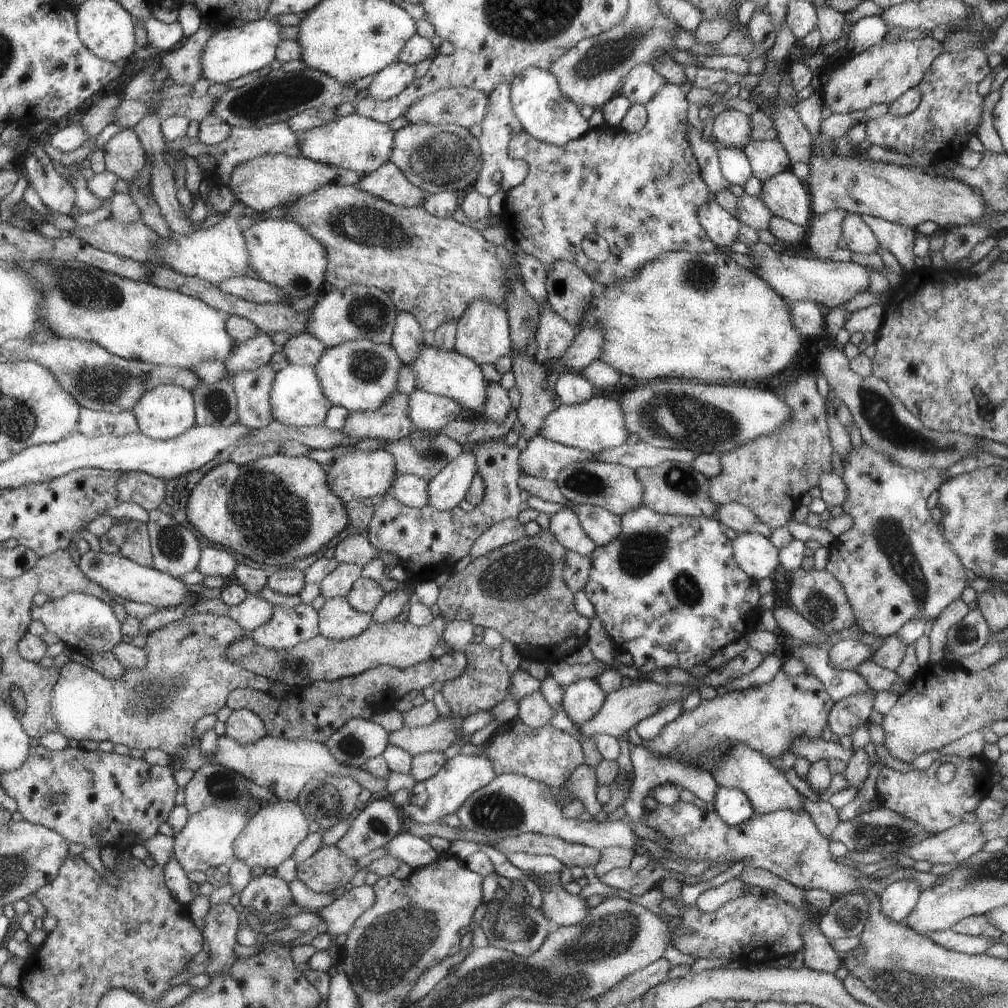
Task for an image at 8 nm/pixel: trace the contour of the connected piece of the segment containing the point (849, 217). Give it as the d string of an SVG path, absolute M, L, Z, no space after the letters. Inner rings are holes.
M847 213L842 220L841 236L854 253L876 253L879 247L876 235L859 214Z

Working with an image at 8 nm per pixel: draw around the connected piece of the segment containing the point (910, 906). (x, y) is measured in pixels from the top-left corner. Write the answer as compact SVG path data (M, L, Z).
M896 880L880 893L880 904L886 918L902 922L916 906L920 896L920 884L914 880Z

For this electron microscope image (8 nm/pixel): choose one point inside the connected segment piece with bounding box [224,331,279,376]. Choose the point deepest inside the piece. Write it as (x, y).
(257, 351)

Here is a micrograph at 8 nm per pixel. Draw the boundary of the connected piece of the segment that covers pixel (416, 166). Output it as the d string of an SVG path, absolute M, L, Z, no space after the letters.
M410 124L394 134L394 145L390 152L393 162L404 172L410 184L422 188L429 195L437 192L463 190L473 186L482 168L482 151L479 138L472 136L467 128L455 124Z

